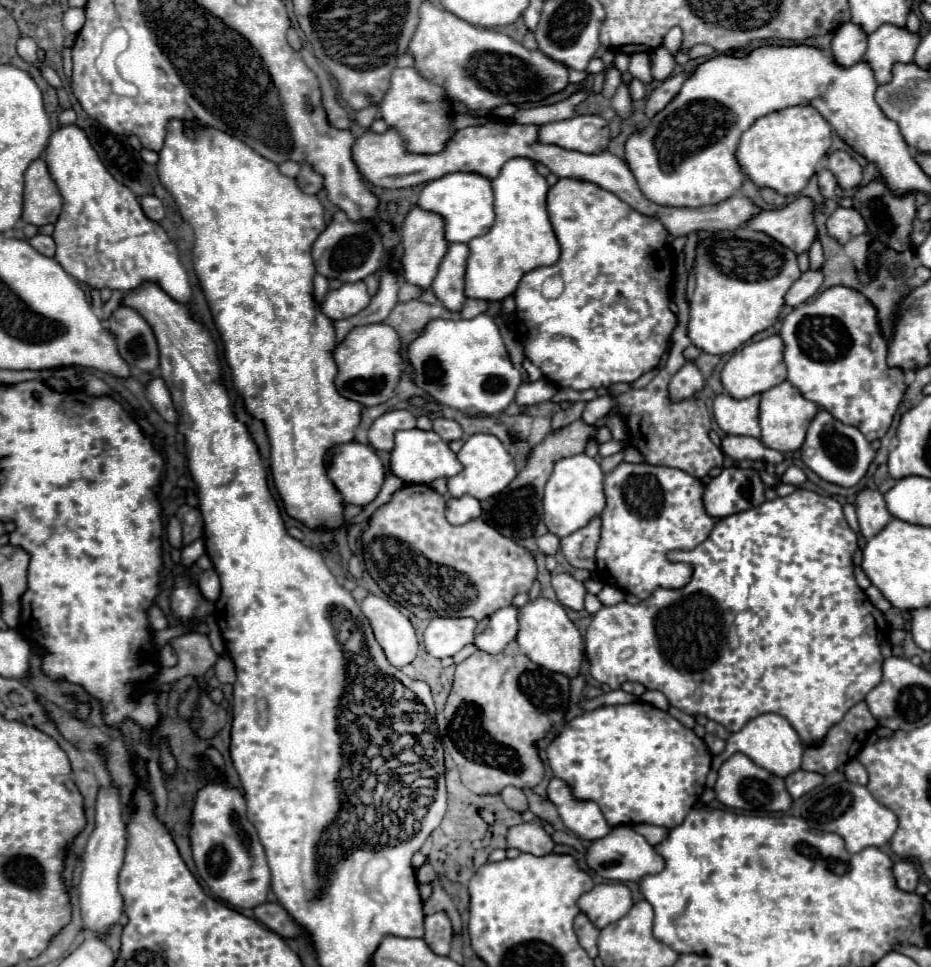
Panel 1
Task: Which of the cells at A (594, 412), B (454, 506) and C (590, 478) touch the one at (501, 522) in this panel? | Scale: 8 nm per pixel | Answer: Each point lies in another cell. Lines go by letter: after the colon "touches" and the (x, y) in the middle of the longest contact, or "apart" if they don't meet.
A: touches (585, 423)
B: touches (481, 509)
C: touches (548, 478)

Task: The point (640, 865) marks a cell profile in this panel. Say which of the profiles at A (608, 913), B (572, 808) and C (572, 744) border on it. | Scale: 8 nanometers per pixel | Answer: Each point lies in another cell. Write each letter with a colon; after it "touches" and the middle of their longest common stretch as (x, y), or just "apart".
A: touches (616, 881)
B: touches (603, 835)
C: touches (621, 825)

